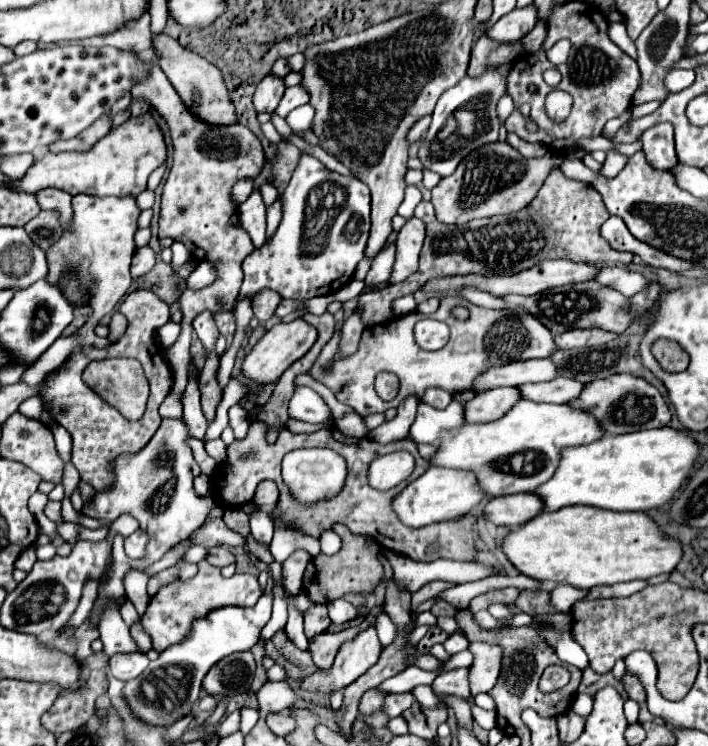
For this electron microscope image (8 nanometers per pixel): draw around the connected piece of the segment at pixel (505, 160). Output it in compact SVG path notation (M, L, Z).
M494 142L470 152L456 172L442 178L436 188L432 188L432 204L436 208L436 218L444 224L466 224L474 218L488 218L496 214L518 212L528 206L540 186L544 184L548 172L562 164L562 154L548 152L540 160L526 160L510 144Z

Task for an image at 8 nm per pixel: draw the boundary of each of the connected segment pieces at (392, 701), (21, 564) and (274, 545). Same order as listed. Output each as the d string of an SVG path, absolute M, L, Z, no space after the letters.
M406 692L406 694L392 694L392 698L390 698L390 694L388 694L384 714L386 714L388 718L396 718L396 716L400 716L402 712L406 712L414 702L416 702L416 698L414 698L414 694L410 694L410 692Z
M30 546L30 548L26 548L26 552L22 552L22 556L18 556L16 568L24 570L24 572L30 572L34 562L36 562L36 554L34 554L34 546Z
M278 514L272 518L274 522L274 538L270 542L270 552L276 562L284 562L294 550L306 550L308 554L320 554L320 542L310 534L302 532L292 524L280 524Z

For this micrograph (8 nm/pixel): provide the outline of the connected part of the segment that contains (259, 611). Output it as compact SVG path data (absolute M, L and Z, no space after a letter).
M264 594L254 608L220 608L210 612L206 618L196 620L184 642L166 648L154 662L150 662L150 668L146 668L142 676L126 682L124 696L134 714L154 726L170 726L186 716L198 700L206 672L224 656L252 650L271 613L272 594Z

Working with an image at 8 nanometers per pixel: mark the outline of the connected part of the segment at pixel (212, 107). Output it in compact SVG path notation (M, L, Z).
M166 34L154 36L154 50L160 56L160 68L162 72L168 76L170 84L174 86L174 90L178 92L178 96L182 98L182 102L186 104L186 108L190 108L190 112L210 124L210 126L234 126L238 124L238 116L234 112L234 102L230 100L230 92L226 88L226 82L222 80L222 72L210 64L208 60L200 58L198 54L182 48L176 40L172 40Z

